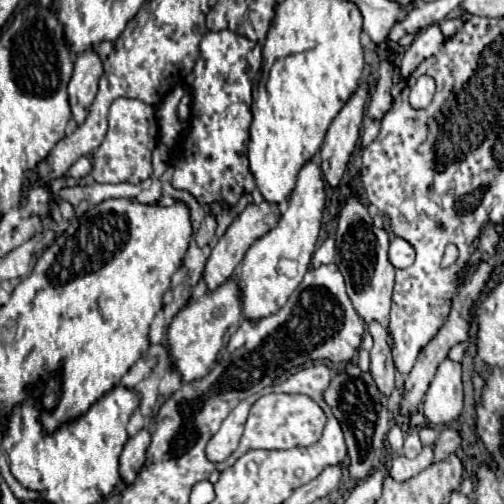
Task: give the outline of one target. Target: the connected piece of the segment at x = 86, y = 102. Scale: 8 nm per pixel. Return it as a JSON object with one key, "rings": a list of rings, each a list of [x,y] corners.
{"rings":[[[87,49],[75,57],[75,69],[69,81],[69,103],[71,103],[73,119],[77,123],[83,123],[89,113],[89,105],[93,103],[97,93],[101,69],[103,69],[103,61],[93,49]]]}

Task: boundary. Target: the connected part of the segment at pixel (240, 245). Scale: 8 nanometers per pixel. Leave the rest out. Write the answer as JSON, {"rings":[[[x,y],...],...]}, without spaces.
{"rings":[[[263,201],[263,203],[259,203],[259,205],[255,205],[255,203],[247,205],[245,211],[239,213],[239,215],[235,217],[235,221],[227,227],[225,235],[219,239],[219,243],[217,243],[217,245],[213,247],[213,251],[211,251],[211,257],[209,257],[209,261],[207,261],[207,265],[205,265],[205,273],[203,273],[203,279],[205,279],[205,283],[207,283],[207,289],[215,289],[215,287],[219,287],[221,283],[225,283],[225,279],[229,279],[229,277],[233,275],[235,267],[237,267],[237,265],[241,263],[241,259],[245,257],[247,249],[249,249],[259,237],[263,237],[269,229],[273,229],[273,225],[277,225],[279,217],[281,217],[279,205],[273,205],[273,203],[267,203],[267,201]]]}

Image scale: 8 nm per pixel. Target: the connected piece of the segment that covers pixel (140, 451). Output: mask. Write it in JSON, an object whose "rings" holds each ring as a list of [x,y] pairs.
{"rings":[[[141,429],[133,437],[129,437],[129,441],[125,443],[121,459],[119,459],[119,473],[125,483],[133,483],[137,473],[141,471],[145,463],[145,451],[149,447],[149,441],[151,441],[149,431]]]}

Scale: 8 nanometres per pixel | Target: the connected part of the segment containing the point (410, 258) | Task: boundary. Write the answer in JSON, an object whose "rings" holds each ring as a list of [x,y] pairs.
{"rings":[[[395,237],[389,245],[389,261],[397,267],[397,269],[405,269],[409,265],[413,265],[415,261],[415,249],[411,243],[407,243],[401,237]]]}

